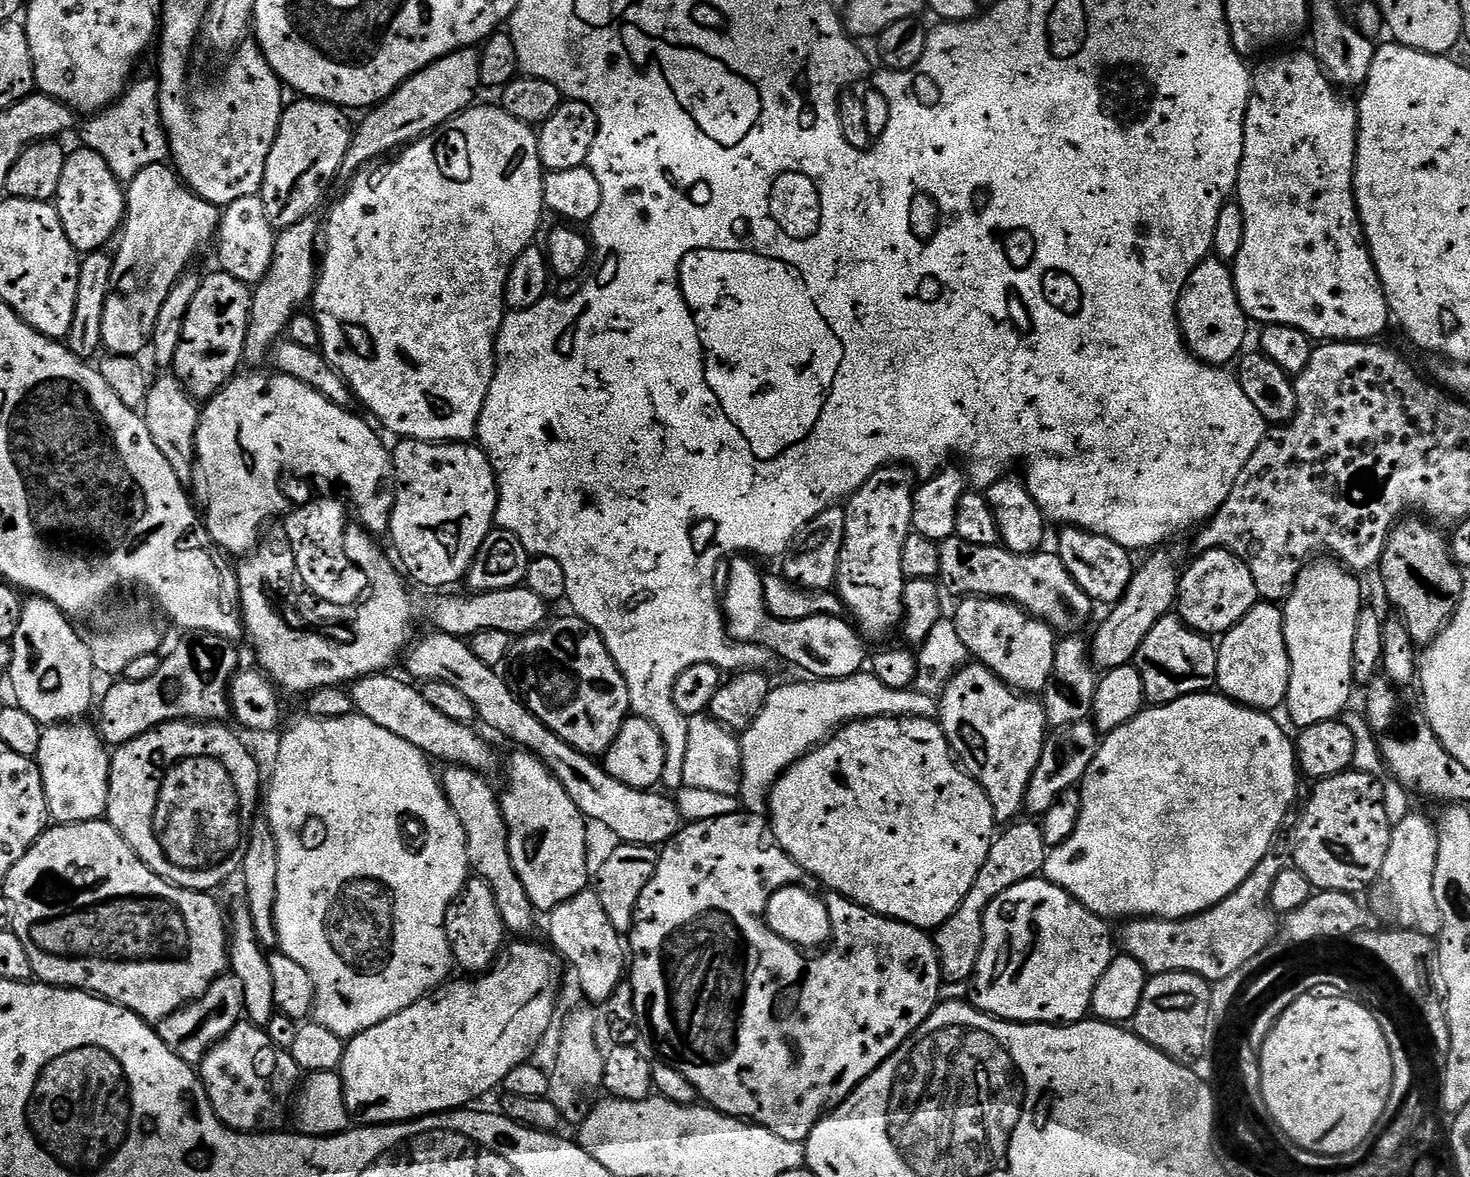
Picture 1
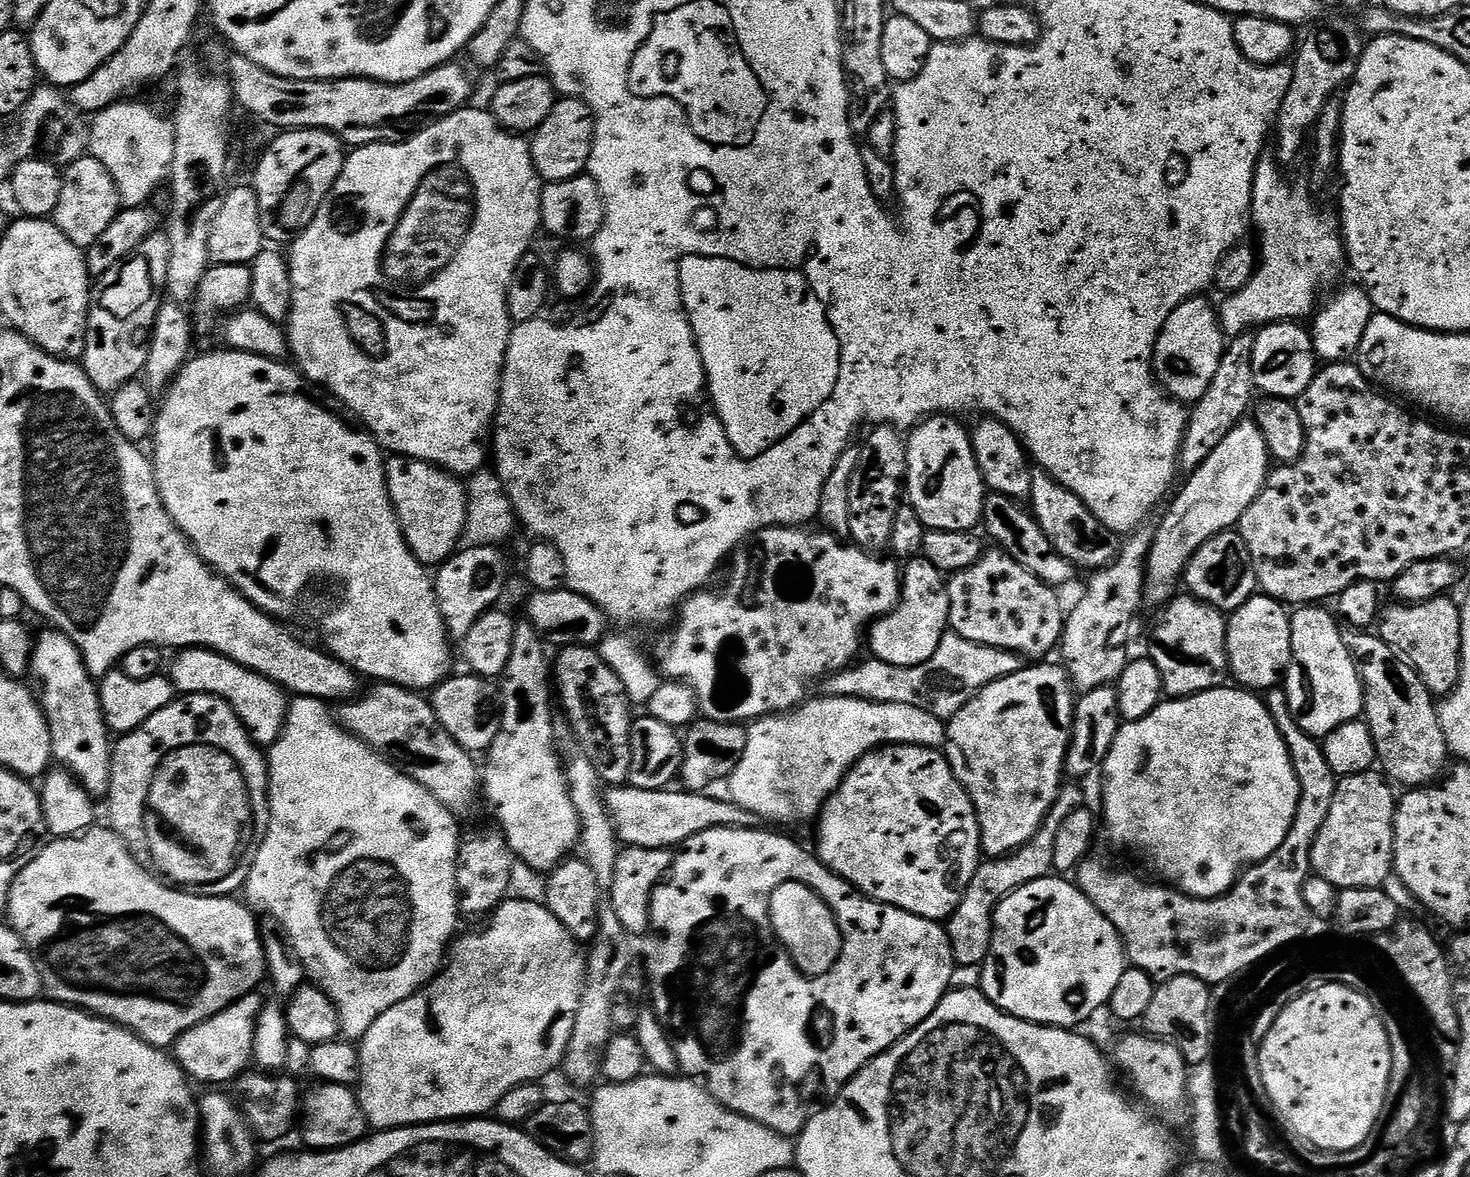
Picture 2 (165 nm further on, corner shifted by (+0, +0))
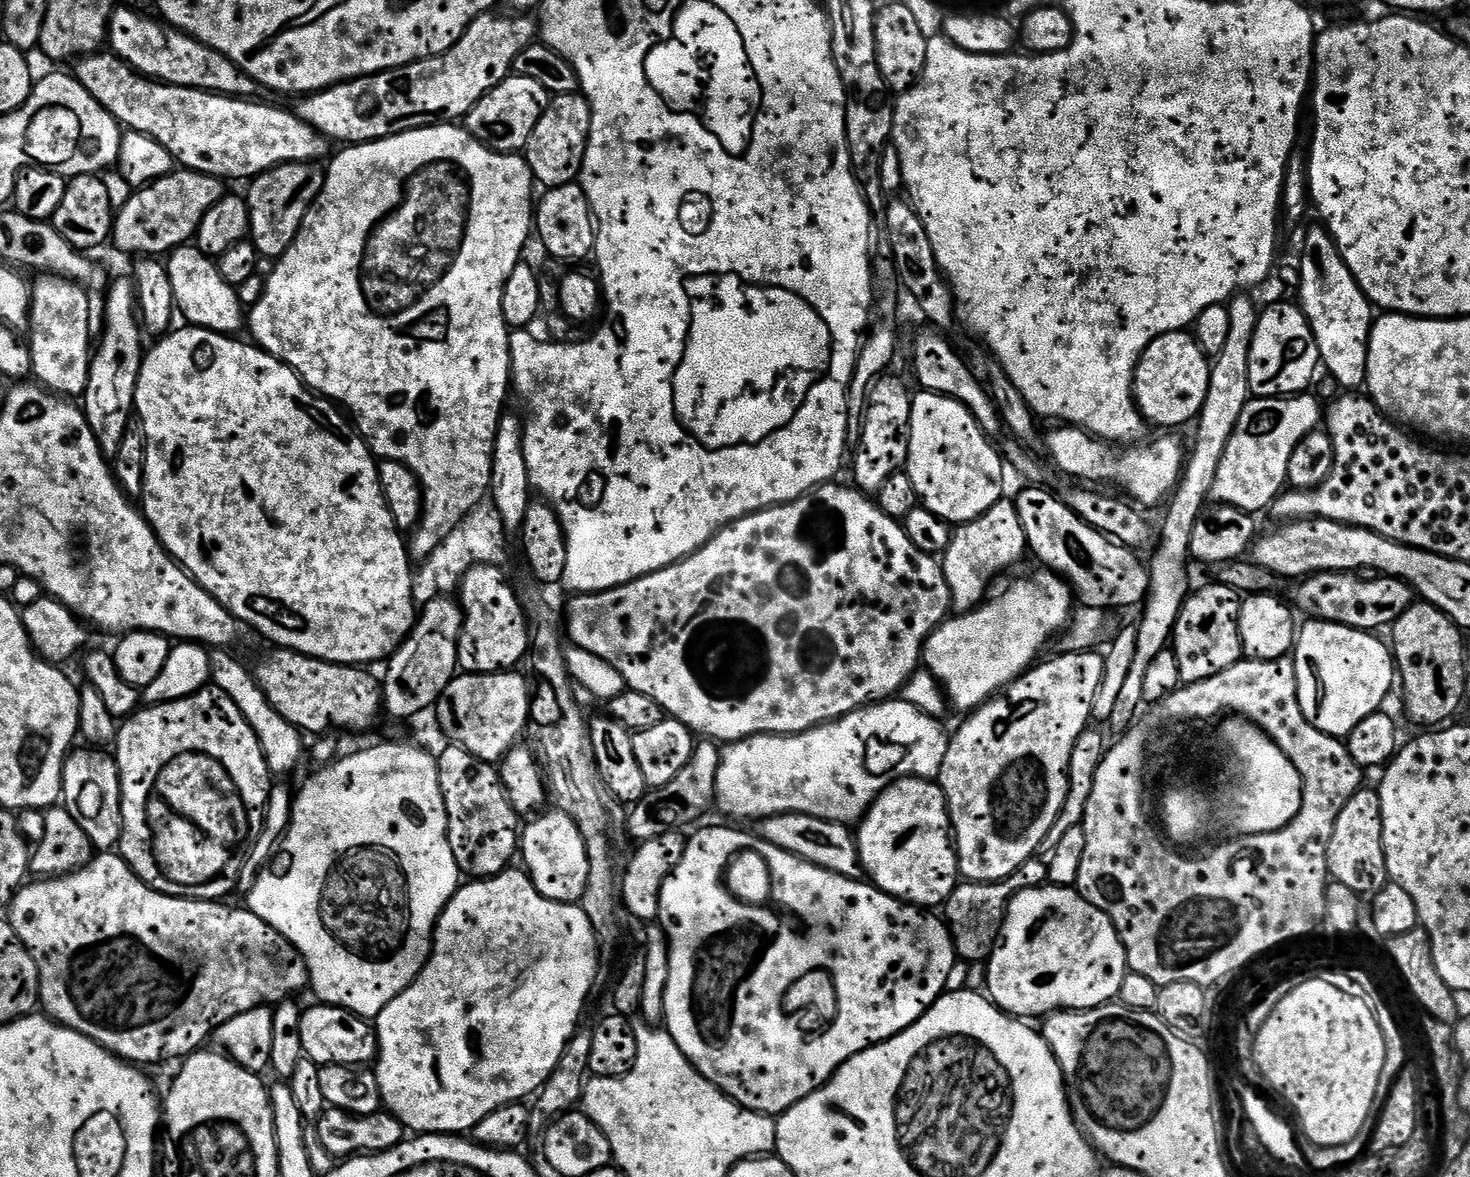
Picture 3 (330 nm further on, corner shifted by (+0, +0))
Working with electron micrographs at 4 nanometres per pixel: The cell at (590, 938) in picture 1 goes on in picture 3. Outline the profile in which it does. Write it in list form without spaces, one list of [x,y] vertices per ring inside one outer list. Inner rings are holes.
[[[559,810],[545,811],[537,815],[532,825],[522,832],[523,867],[531,876],[538,894],[563,904],[580,904],[586,894],[590,878],[590,858],[586,854],[586,842],[582,830],[570,818],[570,814]]]

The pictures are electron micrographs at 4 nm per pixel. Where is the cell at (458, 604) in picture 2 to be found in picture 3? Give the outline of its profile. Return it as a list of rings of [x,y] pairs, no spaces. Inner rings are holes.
[[[440,596],[421,609],[411,635],[400,645],[399,650],[389,657],[386,664],[388,670],[382,686],[382,704],[387,715],[389,713],[394,718],[408,720],[424,709],[435,707],[446,686],[457,675],[460,659],[459,640],[463,625],[463,607],[453,597]]]

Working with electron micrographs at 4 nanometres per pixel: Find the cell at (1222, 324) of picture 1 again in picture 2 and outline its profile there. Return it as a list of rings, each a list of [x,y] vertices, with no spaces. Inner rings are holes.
[[[1197,294],[1183,300],[1170,314],[1170,318],[1166,318],[1156,339],[1156,348],[1152,351],[1154,379],[1173,400],[1201,400],[1210,382],[1214,382],[1218,362],[1222,362],[1226,337],[1220,328],[1217,305],[1212,305],[1206,297],[1207,295]]]

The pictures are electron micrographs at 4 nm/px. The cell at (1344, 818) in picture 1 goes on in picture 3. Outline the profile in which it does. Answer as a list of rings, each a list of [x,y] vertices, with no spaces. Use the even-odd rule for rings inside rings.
[[[1375,787],[1361,788],[1346,806],[1342,806],[1342,814],[1338,814],[1338,822],[1334,822],[1334,838],[1330,838],[1328,847],[1328,875],[1361,894],[1381,892],[1389,883],[1382,842],[1382,802]]]

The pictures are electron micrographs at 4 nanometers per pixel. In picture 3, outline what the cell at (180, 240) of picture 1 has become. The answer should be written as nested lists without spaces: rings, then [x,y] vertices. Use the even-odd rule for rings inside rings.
[[[131,279],[116,280],[107,289],[108,305],[104,308],[104,338],[95,349],[88,385],[82,397],[84,417],[94,434],[100,439],[105,456],[119,457],[120,447],[134,420],[138,374],[146,351],[146,343],[140,337],[142,320],[138,315],[138,289]]]

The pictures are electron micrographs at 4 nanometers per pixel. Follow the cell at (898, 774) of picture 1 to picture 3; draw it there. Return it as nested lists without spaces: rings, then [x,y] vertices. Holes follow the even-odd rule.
[[[923,776],[897,778],[868,809],[867,816],[859,821],[856,845],[860,848],[861,863],[866,876],[881,892],[914,904],[925,910],[943,905],[948,895],[956,889],[960,876],[960,857],[954,847],[952,817],[948,799],[935,779]]]

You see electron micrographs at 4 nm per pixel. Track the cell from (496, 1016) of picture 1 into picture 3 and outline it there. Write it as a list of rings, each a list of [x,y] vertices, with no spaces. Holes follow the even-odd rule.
[[[509,867],[507,872],[499,872],[497,876],[476,878],[468,882],[472,884],[465,883],[457,888],[438,918],[435,932],[432,933],[432,952],[428,955],[426,966],[418,974],[415,982],[402,994],[398,994],[398,998],[394,998],[394,1002],[390,1002],[390,1006],[383,1008],[379,1016],[375,1017],[378,1051],[374,1071],[378,1078],[380,1098],[383,1107],[399,1118],[409,1133],[468,1134],[474,1126],[478,1126],[478,1122],[482,1122],[482,1118],[486,1118],[486,1114],[494,1114],[494,1110],[502,1106],[535,1097],[554,1074],[566,1046],[581,1027],[580,1015],[583,1014],[584,1003],[596,984],[596,971],[600,968],[600,960],[602,961],[602,949],[600,941],[596,939],[594,926],[580,904],[554,902],[538,894],[527,871],[517,868]]]

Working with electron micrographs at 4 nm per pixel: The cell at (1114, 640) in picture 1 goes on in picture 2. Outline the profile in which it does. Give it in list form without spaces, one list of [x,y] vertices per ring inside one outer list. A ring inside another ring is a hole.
[[[1245,418],[1233,426],[1230,434],[1226,434],[1226,438],[1222,438],[1222,442],[1218,442],[1218,450],[1211,452],[1206,458],[1206,462],[1202,462],[1202,466],[1198,466],[1195,472],[1185,479],[1188,481],[1185,482],[1184,489],[1176,497],[1174,497],[1175,495],[1171,497],[1172,505],[1165,510],[1160,525],[1158,523],[1155,525],[1152,545],[1148,551],[1148,563],[1144,565],[1143,603],[1145,605],[1163,606],[1177,595],[1176,580],[1178,584],[1196,551],[1210,538],[1235,529],[1239,525],[1242,514],[1246,514],[1246,510],[1250,510],[1250,502],[1254,502],[1254,498],[1258,498],[1258,494],[1263,490],[1269,471],[1270,457],[1266,438],[1262,436],[1262,430],[1257,426],[1255,419]]]

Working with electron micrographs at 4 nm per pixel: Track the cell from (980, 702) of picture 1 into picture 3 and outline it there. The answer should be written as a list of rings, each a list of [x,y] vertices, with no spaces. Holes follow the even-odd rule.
[[[1099,651],[1089,652],[1060,652],[1053,660],[1045,659],[1028,669],[1013,684],[1009,684],[1002,694],[997,694],[991,700],[980,705],[967,717],[968,720],[955,733],[951,733],[946,758],[940,767],[938,783],[944,796],[948,799],[950,815],[952,817],[952,831],[954,833],[954,847],[956,855],[960,857],[960,876],[964,880],[977,880],[978,882],[990,882],[991,880],[1005,880],[1007,876],[1013,876],[1027,860],[1031,860],[1044,848],[1044,840],[1050,834],[1052,827],[1058,822],[1058,818],[1064,809],[1064,803],[1068,797],[1068,767],[1070,766],[1070,754],[1074,754],[1074,742],[1089,727],[1093,719],[1092,707],[1094,698],[1098,694],[1098,686],[1104,677],[1104,658]]]

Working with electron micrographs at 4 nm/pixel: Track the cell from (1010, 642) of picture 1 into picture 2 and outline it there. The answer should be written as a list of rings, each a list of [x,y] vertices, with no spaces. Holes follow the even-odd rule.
[[[1001,550],[981,551],[980,557],[970,566],[951,573],[946,580],[946,620],[951,631],[970,642],[986,647],[1010,651],[1021,658],[1044,658],[1048,651],[1055,649],[1064,633],[1065,605],[1060,605],[1060,596],[1055,587],[1034,575],[1026,566],[1014,562],[1010,554]]]

